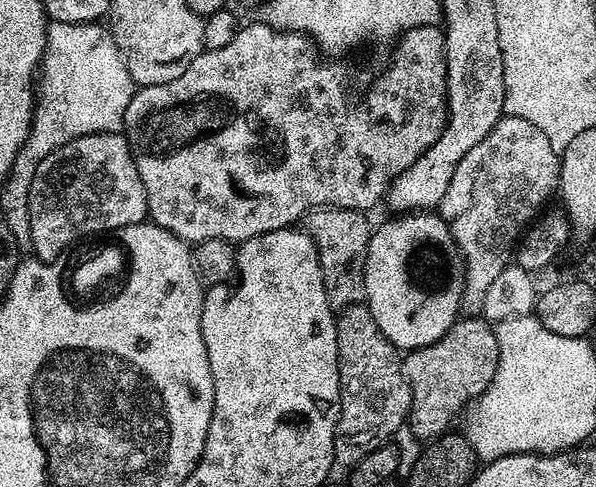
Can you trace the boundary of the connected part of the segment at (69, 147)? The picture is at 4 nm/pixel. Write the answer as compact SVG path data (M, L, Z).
M100 131L73 139L67 145L55 149L43 157L35 169L29 194L31 213L31 247L36 258L49 263L57 254L76 239L85 235L96 235L98 231L114 231L120 227L130 227L146 222L149 202L143 181L139 177L134 148L128 138L117 131Z

